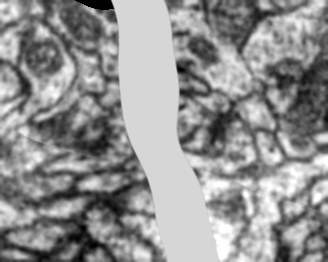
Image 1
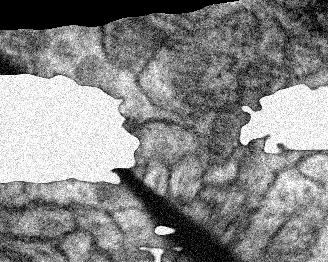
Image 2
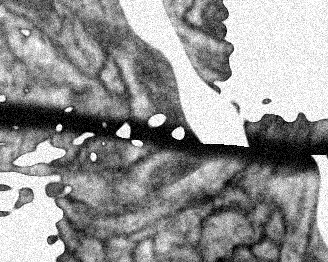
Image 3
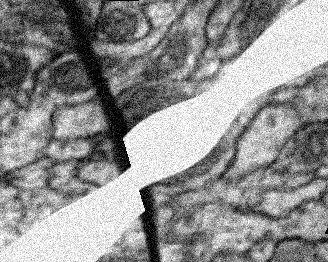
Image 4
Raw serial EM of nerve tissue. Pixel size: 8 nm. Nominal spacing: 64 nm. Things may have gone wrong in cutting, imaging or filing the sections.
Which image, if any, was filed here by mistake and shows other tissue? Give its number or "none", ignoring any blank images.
none

